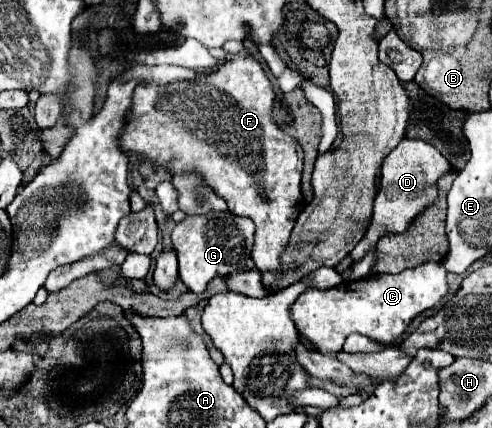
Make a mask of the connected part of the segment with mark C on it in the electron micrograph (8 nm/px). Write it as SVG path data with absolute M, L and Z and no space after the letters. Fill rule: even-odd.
M425 263L421 267L403 271L401 275L373 275L365 281L343 281L341 285L337 285L333 289L325 289L325 291L309 289L303 295L299 295L295 299L295 303L291 305L291 319L295 321L297 331L303 337L307 337L323 355L335 357L337 351L341 351L341 345L349 333L363 333L369 339L375 339L375 341L381 341L387 345L393 343L397 337L401 337L401 333L405 331L405 327L411 323L413 317L417 317L425 309L431 309L433 305L437 305L445 295L447 295L445 267L441 263ZM351 283L359 283L359 289L353 289Z

